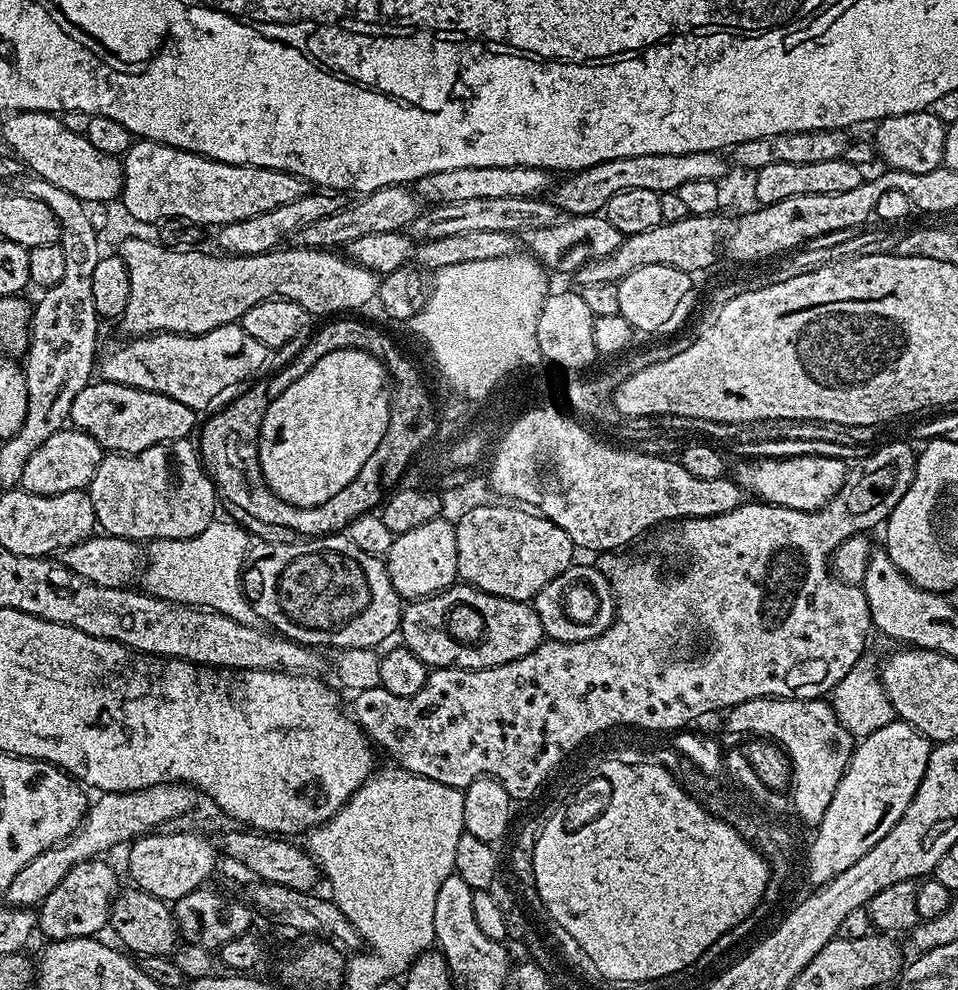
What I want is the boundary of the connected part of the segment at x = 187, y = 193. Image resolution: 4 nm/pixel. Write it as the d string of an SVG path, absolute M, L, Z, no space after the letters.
M137 139L132 149L122 157L124 165L124 191L122 199L126 209L143 223L159 225L165 220L189 220L191 224L223 226L230 222L242 222L254 218L254 214L266 214L286 202L294 202L306 195L305 181L299 176L274 170L273 168L253 168L250 164L227 164L187 152L174 146L159 144L153 140Z

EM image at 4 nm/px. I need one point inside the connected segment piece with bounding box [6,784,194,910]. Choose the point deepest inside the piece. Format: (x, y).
(115, 818)

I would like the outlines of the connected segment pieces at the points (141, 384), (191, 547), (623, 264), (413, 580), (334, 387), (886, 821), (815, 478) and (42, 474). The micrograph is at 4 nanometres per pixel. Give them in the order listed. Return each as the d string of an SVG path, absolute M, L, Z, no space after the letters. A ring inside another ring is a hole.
M239 323L218 326L197 336L158 332L125 341L113 352L103 353L99 375L138 390L166 394L166 398L174 398L174 402L182 402L198 414L211 414L231 403L270 356L270 349L246 334Z
M213 519L202 534L194 534L194 538L185 540L153 540L146 548L146 563L142 568L143 591L150 596L169 600L172 604L191 604L198 608L210 608L218 614L226 614L226 618L234 618L234 622L256 624L258 617L252 609L252 603L244 594L244 566L250 539L236 524L228 520Z
M687 216L682 222L663 223L654 226L654 230L642 230L642 234L627 237L614 254L606 258L598 258L594 262L584 264L574 274L577 285L606 282L616 284L623 276L638 270L642 266L674 266L689 274L697 274L708 268L716 260L716 251L722 248L722 232L716 225L716 216Z
M437 518L424 523L423 526L414 526L414 530L406 530L406 534L393 539L386 557L386 567L394 590L405 601L432 596L435 592L441 592L443 588L450 588L457 583L456 525L451 519L444 519Z
M346 348L334 350L334 354L326 354L326 358L318 358L318 362L314 366L310 366L310 370L306 370L306 374L302 374L302 378L291 383L278 398L270 400L266 416L262 419L259 443L260 464L265 482L269 484L269 490L278 498L284 499L294 506L316 507L332 498L334 494L338 494L344 487L350 486L350 482L354 482L354 478L358 478L358 470L362 470L362 466L366 466L366 458L370 458L370 454L374 454L374 450L378 450L378 442L382 442L382 434L386 434L386 426L390 422L392 410L392 389L393 385L390 383L388 369L369 352L363 352L357 348Z
M899 718L882 726L882 730L874 730L853 747L848 769L834 790L834 798L830 798L830 806L826 806L826 814L822 814L822 822L814 828L816 837L808 848L809 885L825 884L842 870L850 870L862 854L890 834L898 818L906 814L922 774L926 774L933 747L933 741Z
M784 456L781 460L752 460L749 464L740 464L734 473L734 479L745 493L754 495L766 504L777 504L794 510L817 512L824 508L838 494L842 482L848 477L849 461L839 460L836 456Z
M65 426L58 434L50 434L38 450L30 457L30 462L22 466L22 478L19 487L34 494L62 494L87 489L94 478L98 466L104 461L105 451L90 434L80 432L77 428Z

